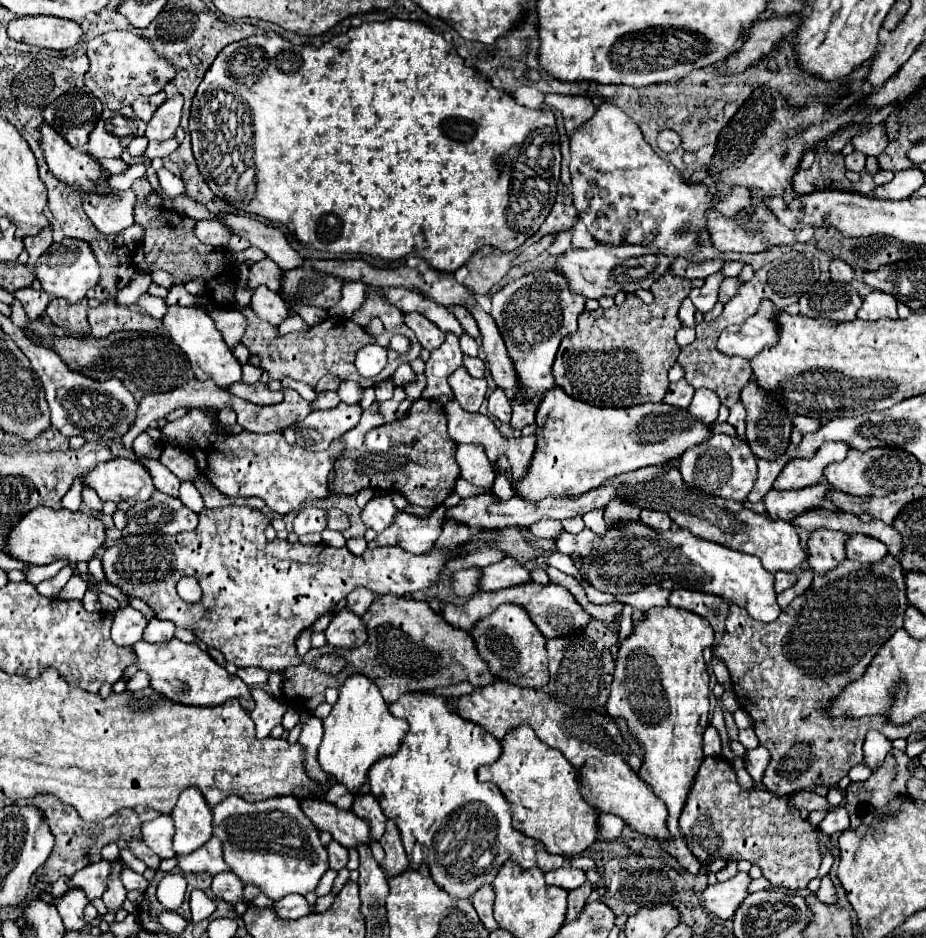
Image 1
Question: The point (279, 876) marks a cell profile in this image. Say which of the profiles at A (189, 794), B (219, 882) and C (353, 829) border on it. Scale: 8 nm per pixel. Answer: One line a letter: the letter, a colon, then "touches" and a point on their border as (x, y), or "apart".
A: touches (211, 821)
B: touches (238, 876)
C: touches (307, 817)

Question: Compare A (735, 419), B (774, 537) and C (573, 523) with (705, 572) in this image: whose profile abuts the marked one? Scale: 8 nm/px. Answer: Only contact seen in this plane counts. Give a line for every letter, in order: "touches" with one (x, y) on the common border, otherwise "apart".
A: apart
B: touches (726, 547)
C: touches (577, 533)

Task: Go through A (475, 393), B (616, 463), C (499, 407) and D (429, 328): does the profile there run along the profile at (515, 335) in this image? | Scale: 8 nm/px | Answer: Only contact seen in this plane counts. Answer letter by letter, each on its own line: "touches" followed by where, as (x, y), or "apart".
A: apart
B: touches (540, 402)
C: touches (511, 410)
D: apart

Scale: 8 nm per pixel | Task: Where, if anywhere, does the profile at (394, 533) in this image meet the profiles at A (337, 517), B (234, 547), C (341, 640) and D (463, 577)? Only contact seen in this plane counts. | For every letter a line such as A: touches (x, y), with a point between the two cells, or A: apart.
A: apart
B: touches (401, 548)
C: apart
D: apart

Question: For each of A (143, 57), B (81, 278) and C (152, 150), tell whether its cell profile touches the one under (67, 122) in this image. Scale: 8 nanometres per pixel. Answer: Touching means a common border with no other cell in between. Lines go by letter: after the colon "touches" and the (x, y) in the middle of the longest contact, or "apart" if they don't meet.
A: touches (94, 95)
B: apart
C: apart

